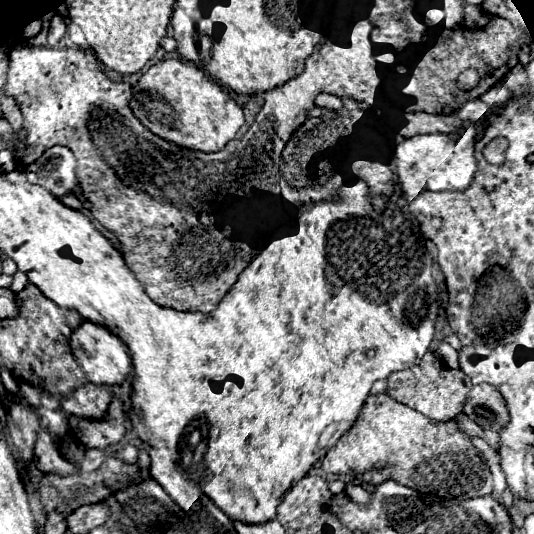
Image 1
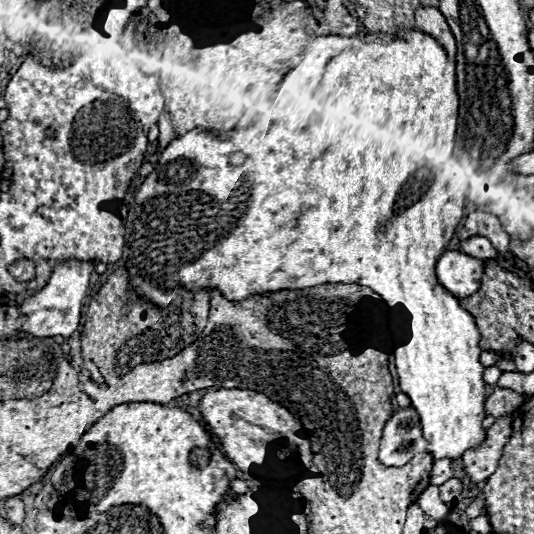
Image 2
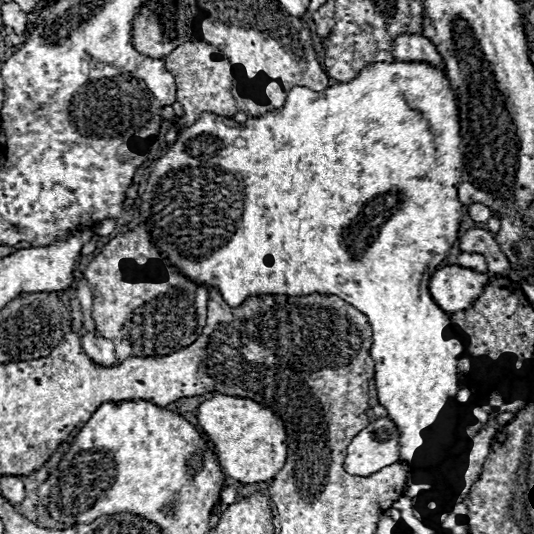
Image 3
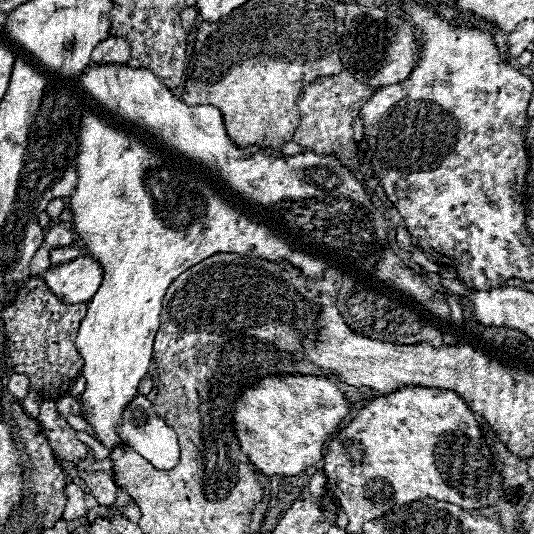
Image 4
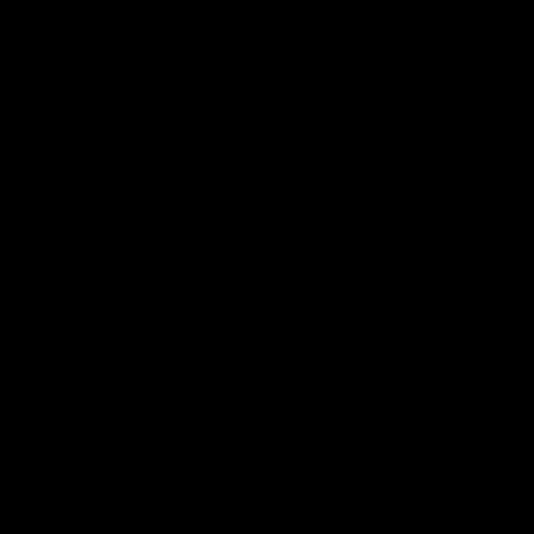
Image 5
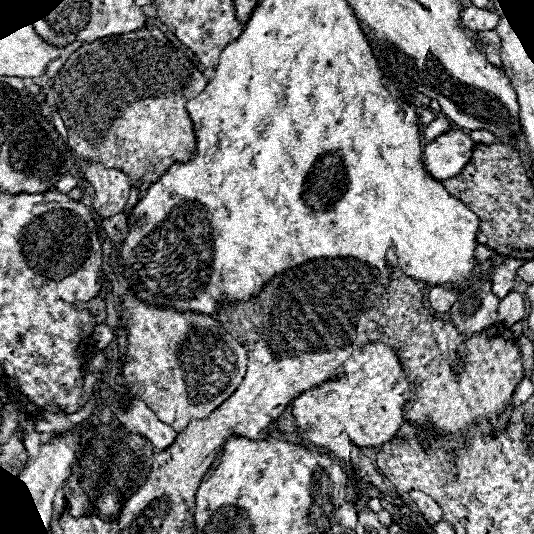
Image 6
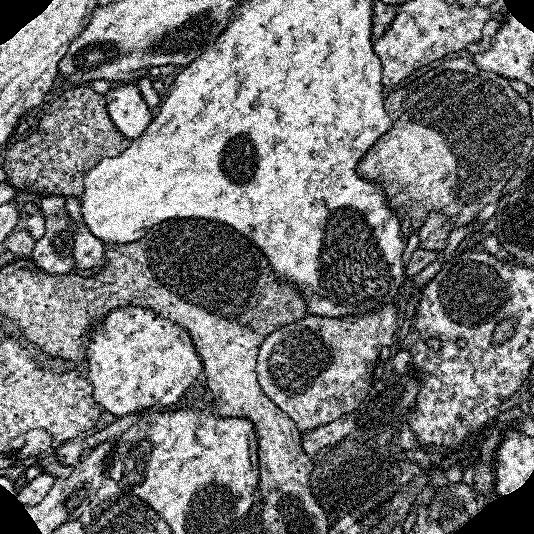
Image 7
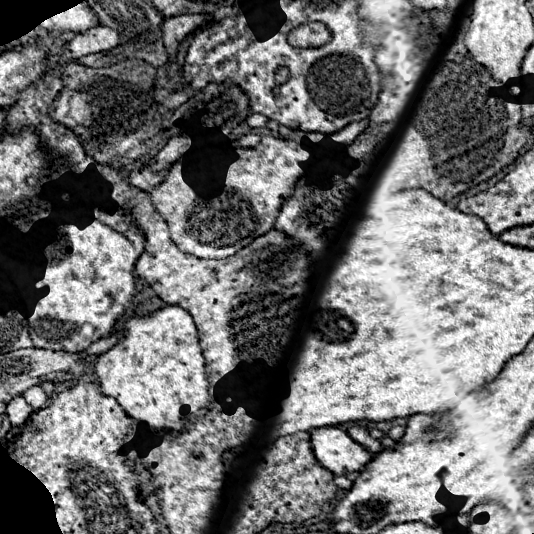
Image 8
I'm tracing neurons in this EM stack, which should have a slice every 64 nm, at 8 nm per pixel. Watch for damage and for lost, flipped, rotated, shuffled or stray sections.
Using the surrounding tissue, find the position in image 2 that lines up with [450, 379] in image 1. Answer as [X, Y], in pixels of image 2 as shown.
[177, 93]

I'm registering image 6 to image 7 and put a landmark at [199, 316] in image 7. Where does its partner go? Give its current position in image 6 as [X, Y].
[316, 355]

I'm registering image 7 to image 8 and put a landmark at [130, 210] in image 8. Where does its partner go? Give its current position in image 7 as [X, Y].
[274, 437]

